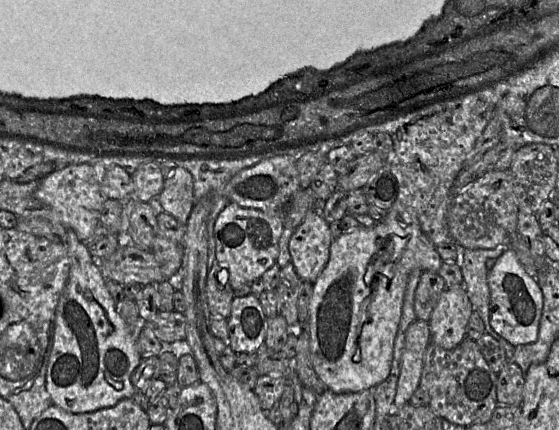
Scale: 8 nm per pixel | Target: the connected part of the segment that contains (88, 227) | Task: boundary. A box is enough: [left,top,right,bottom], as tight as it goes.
[36,164,105,242]

